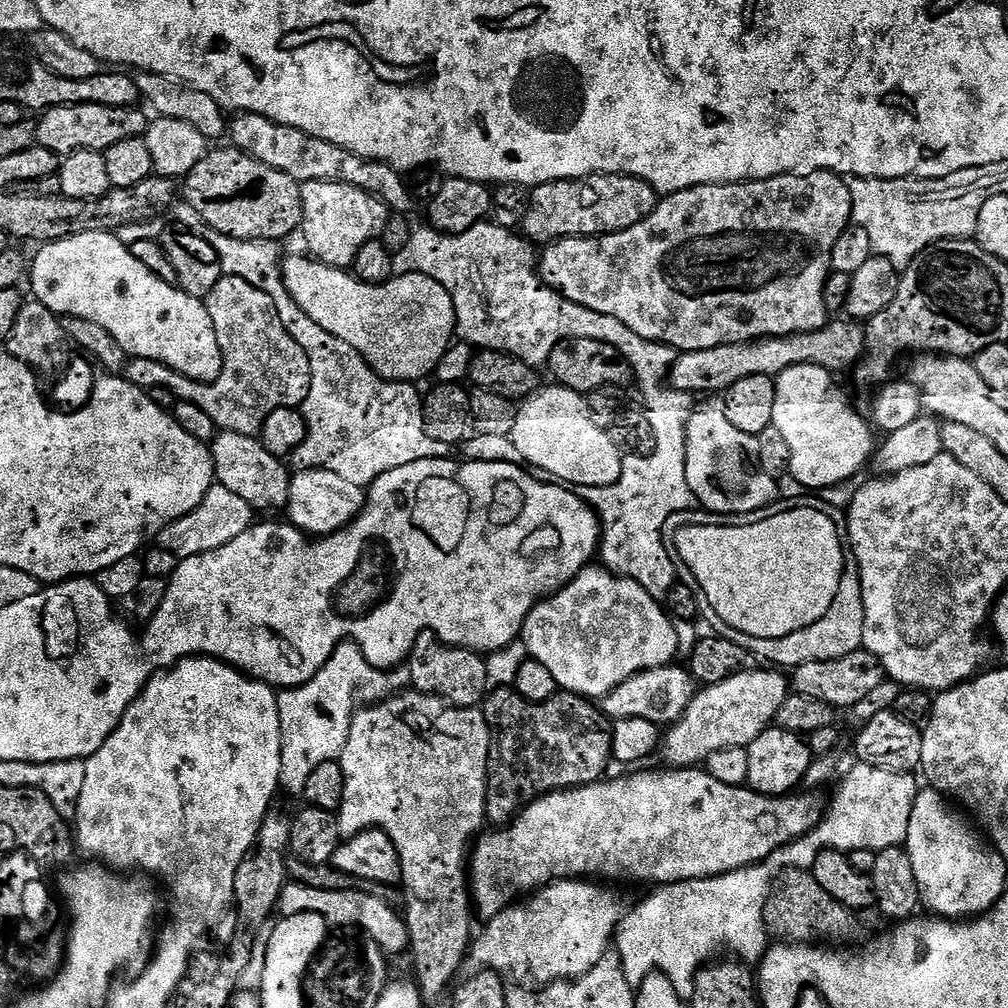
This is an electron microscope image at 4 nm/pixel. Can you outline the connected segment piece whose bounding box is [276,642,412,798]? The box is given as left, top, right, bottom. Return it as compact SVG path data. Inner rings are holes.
M339 644L326 666L310 682L300 688L281 691L276 697L282 730L280 788L296 798L303 797L310 774L314 774L318 766L339 761L346 746L346 738L350 738L352 718L358 711L356 700L361 700L359 703L364 706L379 704L403 693L411 683L411 672L387 672L375 668L366 662L362 650L356 644Z

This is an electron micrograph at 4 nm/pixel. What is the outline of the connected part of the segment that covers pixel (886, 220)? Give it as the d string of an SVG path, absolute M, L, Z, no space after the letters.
M987 164L984 168L958 170L949 176L937 180L867 180L854 176L848 180L848 189L852 195L852 218L859 227L870 234L870 246L877 256L885 256L898 266L907 266L922 250L939 240L963 240L975 237L978 226L978 210L988 196L997 191L1000 176L997 165Z

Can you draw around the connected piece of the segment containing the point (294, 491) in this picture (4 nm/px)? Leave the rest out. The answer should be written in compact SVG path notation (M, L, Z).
M302 468L292 476L290 482L286 505L287 519L295 528L313 537L331 536L352 523L356 515L363 510L365 499L366 492L363 487L334 474L331 469Z

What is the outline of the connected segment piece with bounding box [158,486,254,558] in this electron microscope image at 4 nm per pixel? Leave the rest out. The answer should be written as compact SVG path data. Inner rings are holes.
M214 486L202 498L202 502L190 514L178 518L172 524L167 524L161 530L158 537L159 547L170 550L178 558L185 556L197 556L218 550L226 546L226 542L234 542L238 534L242 534L246 529L252 527L254 523L254 510L244 501L238 498L238 494L230 490Z

